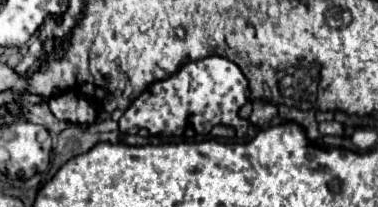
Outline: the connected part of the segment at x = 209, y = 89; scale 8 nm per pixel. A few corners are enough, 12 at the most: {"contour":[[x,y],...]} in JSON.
{"contour":[[219,55],[147,87],[123,133],[243,137],[241,69]]}

